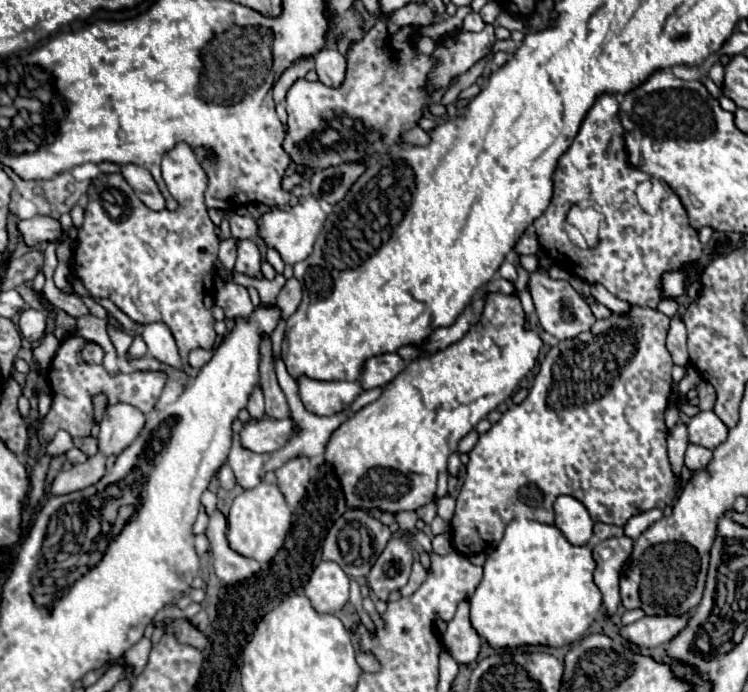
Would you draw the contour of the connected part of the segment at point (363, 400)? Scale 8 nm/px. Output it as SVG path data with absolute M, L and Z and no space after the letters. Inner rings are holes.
M372 388L372 390L364 390L358 398L356 398L356 402L350 406L350 410L348 412L358 412L360 408L364 408L366 404L370 404L370 402L374 402L378 396L382 394L382 390L380 388Z

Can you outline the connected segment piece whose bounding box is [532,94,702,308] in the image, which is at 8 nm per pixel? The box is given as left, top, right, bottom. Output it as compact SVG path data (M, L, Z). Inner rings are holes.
M602 94L582 120L574 142L558 160L554 170L554 196L550 206L534 220L532 226L538 242L542 244L542 252L552 260L552 264L586 280L588 284L602 284L608 292L634 306L656 308L662 300L660 276L666 270L682 268L684 262L700 260L702 244L698 240L698 232L688 224L686 210L674 192L668 190L658 212L652 216L640 208L636 188L646 180L650 180L646 172L628 164L622 124L618 120L618 100L612 94ZM586 200L602 212L602 226L606 226L602 230L610 230L610 236L600 236L602 244L598 244L598 248L580 250L570 242L564 226L566 212L574 204Z

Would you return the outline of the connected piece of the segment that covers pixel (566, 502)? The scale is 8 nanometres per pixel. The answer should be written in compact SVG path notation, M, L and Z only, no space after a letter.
M558 496L554 502L556 512L556 528L566 536L566 540L574 546L588 544L592 540L592 518L586 512L586 506L572 496Z

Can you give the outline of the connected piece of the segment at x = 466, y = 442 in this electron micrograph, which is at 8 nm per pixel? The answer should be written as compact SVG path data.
M472 430L468 436L464 436L462 440L460 440L460 444L458 444L458 452L462 452L462 454L468 454L472 448L474 448L474 444L478 442L478 432L476 430Z

